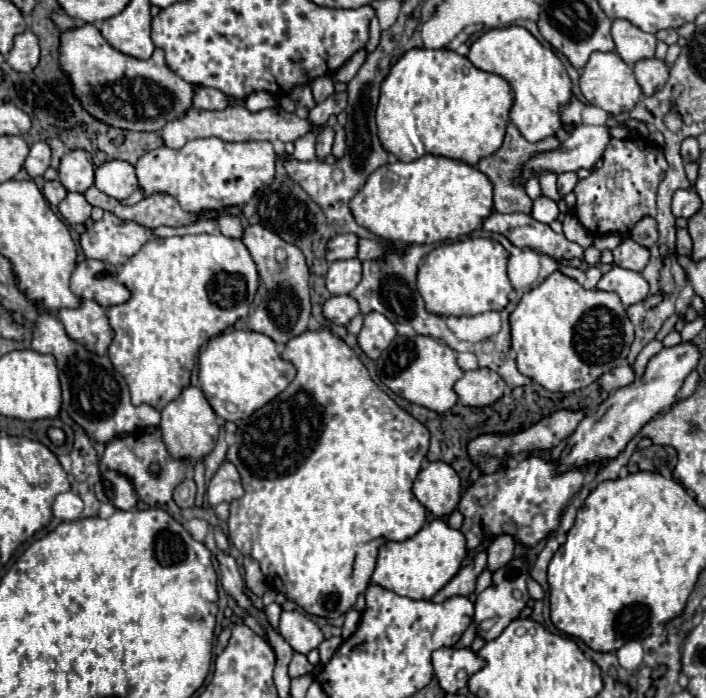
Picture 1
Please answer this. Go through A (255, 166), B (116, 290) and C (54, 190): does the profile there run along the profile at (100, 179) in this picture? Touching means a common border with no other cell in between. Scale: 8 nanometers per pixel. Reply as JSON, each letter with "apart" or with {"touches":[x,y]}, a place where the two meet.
{"A":{"touches":[136,176]},"B":"apart","C":"apart"}

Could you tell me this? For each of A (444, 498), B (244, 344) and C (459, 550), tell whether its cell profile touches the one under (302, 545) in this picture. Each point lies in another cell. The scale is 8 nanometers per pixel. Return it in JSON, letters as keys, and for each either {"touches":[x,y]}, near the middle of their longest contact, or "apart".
{"A":{"touches":[413,491]},"B":{"touches":[280,392]},"C":{"touches":[393,540]}}

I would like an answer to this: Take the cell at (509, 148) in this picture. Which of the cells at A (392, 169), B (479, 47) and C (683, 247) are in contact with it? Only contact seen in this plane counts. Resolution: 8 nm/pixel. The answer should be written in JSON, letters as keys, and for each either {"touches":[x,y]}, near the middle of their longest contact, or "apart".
{"A":{"touches":[491,185]},"B":{"touches":[529,140]},"C":"apart"}

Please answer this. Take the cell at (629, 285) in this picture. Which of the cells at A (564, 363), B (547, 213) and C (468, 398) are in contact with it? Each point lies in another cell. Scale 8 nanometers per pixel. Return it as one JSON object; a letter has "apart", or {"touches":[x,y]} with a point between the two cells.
{"A":{"touches":[615,294]},"B":"apart","C":"apart"}

